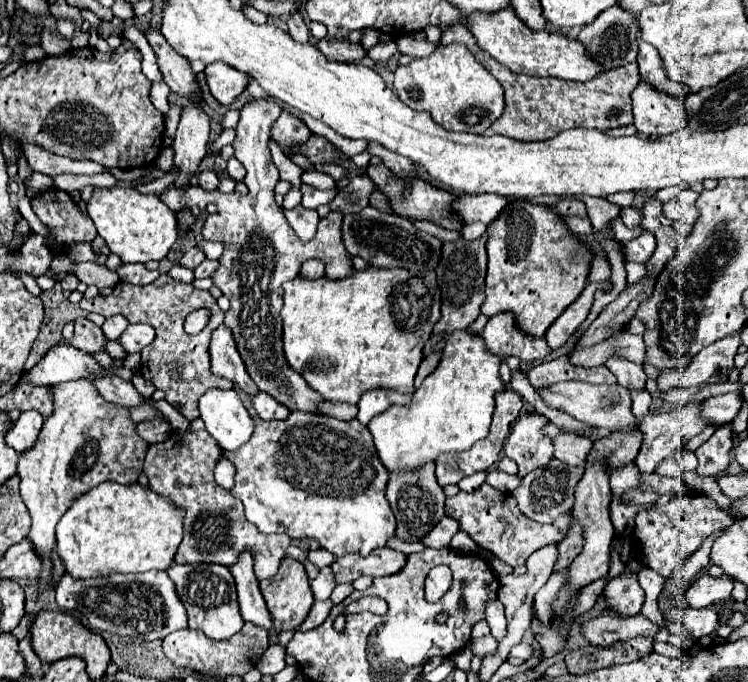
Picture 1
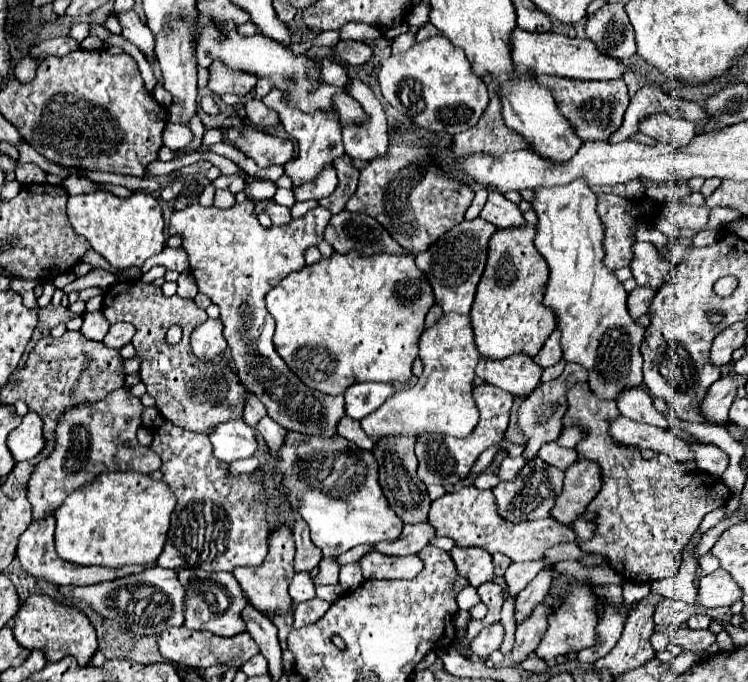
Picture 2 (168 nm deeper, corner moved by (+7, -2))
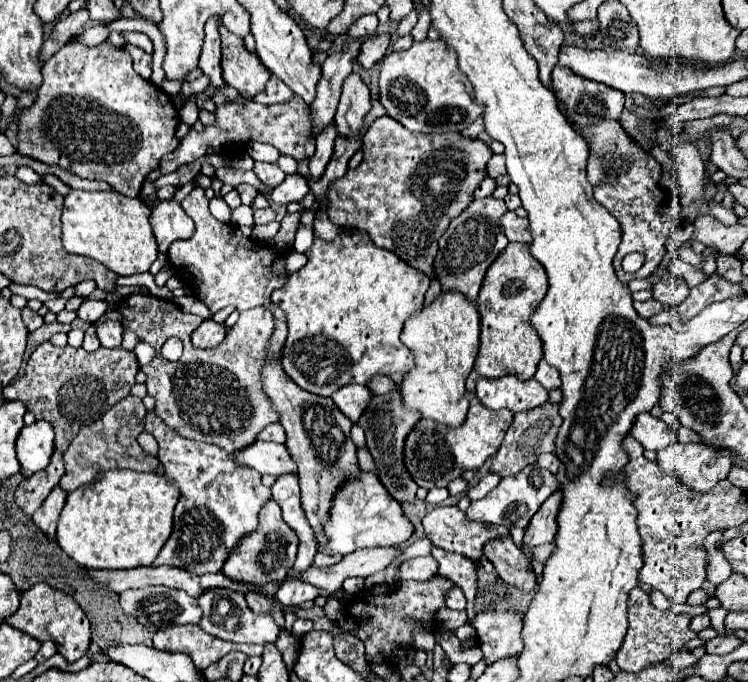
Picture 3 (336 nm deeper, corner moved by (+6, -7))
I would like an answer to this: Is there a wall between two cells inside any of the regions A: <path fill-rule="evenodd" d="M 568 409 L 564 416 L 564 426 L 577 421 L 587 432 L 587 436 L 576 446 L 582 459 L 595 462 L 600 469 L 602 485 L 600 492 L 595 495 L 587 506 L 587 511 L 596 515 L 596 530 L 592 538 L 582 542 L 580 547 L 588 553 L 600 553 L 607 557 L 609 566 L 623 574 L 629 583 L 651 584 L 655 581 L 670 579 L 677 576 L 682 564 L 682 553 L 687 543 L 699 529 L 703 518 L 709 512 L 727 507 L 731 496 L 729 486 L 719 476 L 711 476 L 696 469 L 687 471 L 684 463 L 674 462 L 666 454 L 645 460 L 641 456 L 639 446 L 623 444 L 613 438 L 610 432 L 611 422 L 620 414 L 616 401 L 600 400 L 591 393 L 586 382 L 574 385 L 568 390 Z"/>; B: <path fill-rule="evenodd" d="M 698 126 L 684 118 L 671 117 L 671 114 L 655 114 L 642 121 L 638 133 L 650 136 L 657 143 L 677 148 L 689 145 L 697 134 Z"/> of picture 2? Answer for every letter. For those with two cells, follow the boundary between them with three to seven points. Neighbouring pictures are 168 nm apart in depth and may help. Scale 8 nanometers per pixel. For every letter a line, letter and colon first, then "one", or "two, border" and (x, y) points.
A: one
B: one

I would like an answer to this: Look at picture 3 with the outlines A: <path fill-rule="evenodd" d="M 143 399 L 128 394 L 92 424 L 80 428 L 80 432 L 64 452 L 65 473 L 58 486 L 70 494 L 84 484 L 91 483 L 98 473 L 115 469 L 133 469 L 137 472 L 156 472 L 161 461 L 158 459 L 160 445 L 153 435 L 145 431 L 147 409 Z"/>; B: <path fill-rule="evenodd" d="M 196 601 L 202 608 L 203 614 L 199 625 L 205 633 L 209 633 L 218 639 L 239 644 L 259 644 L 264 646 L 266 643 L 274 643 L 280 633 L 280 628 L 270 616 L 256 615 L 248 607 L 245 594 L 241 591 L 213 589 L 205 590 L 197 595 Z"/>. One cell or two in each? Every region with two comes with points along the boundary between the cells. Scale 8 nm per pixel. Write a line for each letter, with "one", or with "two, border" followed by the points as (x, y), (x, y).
A: two, border (144, 429), (135, 440), (145, 452), (157, 456)
B: one

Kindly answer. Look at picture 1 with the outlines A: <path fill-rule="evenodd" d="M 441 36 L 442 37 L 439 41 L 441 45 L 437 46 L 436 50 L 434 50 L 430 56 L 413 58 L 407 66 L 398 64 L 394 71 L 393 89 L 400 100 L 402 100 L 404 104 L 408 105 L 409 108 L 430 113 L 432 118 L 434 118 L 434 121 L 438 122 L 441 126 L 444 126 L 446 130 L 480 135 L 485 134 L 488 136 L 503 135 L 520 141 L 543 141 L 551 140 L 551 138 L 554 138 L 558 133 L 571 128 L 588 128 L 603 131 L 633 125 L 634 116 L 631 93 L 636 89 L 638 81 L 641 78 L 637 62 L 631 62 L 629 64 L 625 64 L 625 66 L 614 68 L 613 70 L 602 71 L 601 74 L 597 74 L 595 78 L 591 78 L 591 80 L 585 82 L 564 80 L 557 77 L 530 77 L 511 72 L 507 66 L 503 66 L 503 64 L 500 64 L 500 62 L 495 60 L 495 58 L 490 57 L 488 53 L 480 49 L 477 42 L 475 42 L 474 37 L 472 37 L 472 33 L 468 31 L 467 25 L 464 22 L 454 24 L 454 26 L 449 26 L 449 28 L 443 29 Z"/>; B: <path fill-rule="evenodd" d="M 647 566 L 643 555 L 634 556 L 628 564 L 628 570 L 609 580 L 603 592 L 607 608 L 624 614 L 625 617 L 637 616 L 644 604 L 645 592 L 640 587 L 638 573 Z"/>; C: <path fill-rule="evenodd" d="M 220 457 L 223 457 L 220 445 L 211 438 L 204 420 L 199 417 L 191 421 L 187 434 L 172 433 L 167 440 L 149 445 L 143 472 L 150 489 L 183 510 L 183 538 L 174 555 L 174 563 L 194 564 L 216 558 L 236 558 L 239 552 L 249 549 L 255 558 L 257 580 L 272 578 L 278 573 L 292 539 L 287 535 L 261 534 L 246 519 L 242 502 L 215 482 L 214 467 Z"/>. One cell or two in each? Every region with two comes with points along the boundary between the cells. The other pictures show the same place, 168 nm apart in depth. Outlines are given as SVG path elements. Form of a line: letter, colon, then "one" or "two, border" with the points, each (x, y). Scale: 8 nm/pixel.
A: two, border (441, 45), (454, 42), (461, 43), (503, 89), (503, 112), (483, 133)
B: one
C: one

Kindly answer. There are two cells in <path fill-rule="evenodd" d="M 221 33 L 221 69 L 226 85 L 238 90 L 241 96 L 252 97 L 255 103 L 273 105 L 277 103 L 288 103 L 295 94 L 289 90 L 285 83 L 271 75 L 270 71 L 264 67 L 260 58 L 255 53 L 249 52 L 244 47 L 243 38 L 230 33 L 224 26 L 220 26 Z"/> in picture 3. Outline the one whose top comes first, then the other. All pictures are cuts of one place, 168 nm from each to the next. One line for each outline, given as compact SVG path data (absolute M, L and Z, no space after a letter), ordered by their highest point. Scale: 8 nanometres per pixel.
M220 26L221 69L226 85L238 90L241 96L255 97L264 91L271 74L255 53L244 47L243 38Z
M271 75L264 91L260 91L260 93L255 95L253 101L264 105L273 105L288 103L294 96L295 94L289 90L288 86L285 86L285 83L280 78L276 78L276 75Z

